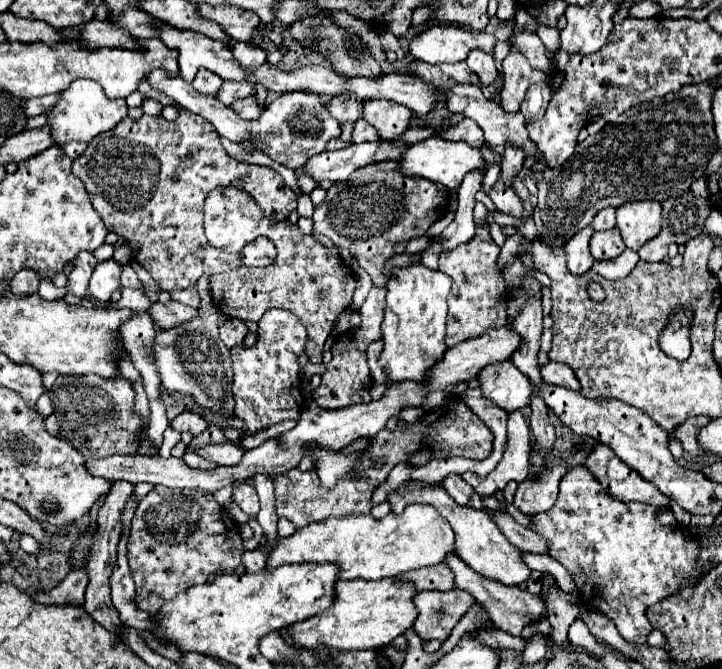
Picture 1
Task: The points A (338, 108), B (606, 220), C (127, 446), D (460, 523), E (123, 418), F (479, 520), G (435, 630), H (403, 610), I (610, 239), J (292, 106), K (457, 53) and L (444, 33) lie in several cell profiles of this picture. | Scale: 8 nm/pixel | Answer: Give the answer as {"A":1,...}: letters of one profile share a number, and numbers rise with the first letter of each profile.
{"A":1,"B":2,"C":3,"D":4,"E":3,"F":4,"G":5,"H":6,"I":7,"J":8,"K":9,"L":9}

